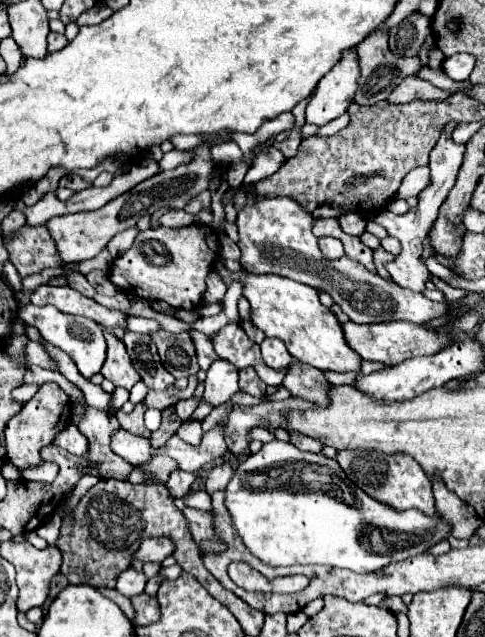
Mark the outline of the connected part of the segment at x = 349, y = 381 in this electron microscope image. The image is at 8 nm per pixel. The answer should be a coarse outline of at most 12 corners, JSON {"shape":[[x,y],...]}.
{"shape":[[324,371],[330,385],[354,385],[356,371],[332,373]]}

